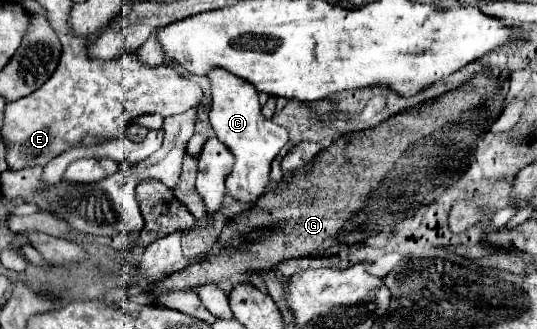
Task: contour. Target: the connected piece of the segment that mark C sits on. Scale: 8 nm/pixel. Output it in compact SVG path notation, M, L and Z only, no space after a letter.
M212 69L208 79L212 85L210 125L216 133L216 137L236 157L234 169L226 179L228 195L238 201L252 203L266 191L270 165L272 165L274 157L278 155L278 151L288 143L288 133L280 125L276 125L274 121L270 121L262 115L258 93L256 93L256 89L252 89L252 85L248 85L248 81L232 75L224 69Z

